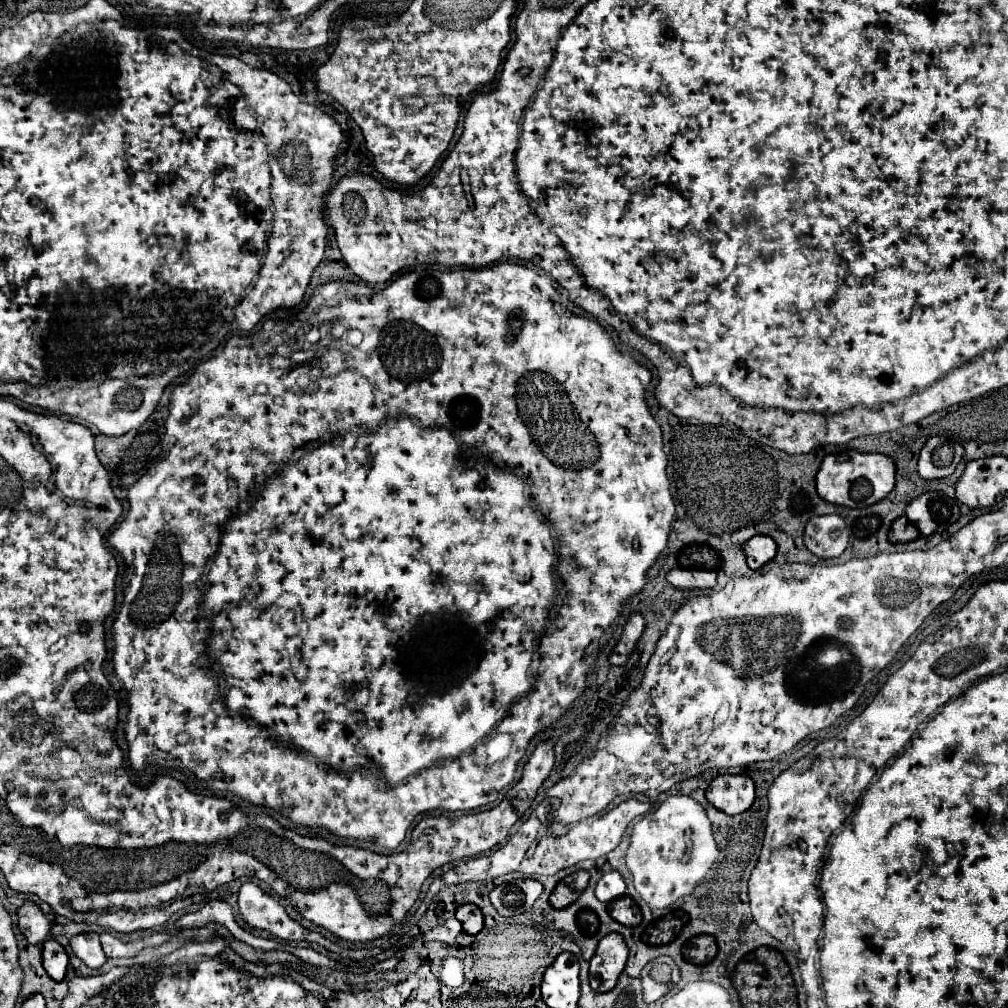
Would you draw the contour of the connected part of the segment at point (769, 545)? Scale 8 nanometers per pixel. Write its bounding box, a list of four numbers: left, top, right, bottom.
[744,536,776,570]

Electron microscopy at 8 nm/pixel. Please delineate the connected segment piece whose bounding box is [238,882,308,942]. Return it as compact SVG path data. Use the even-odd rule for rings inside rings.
M246 882L240 888L238 906L242 920L252 928L266 930L272 936L288 942L304 942L308 938L308 930L292 920L280 906L280 902L270 898L254 882Z

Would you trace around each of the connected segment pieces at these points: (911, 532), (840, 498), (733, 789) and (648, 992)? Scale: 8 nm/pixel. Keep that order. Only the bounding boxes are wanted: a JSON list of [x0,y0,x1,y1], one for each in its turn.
[[888,516,920,544],[816,450,894,508],[706,774,754,816],[642,962,670,1004]]

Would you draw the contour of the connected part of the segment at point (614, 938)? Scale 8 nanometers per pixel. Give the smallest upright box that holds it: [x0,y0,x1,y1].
[590,932,628,992]

